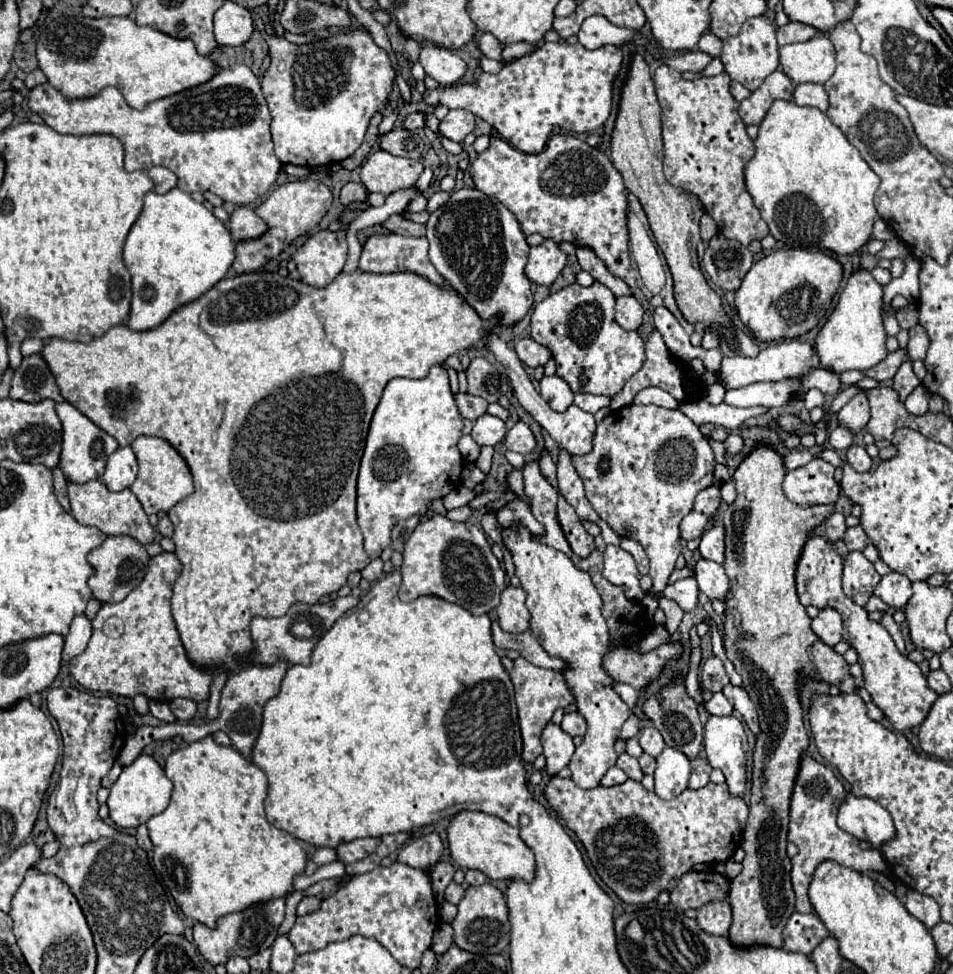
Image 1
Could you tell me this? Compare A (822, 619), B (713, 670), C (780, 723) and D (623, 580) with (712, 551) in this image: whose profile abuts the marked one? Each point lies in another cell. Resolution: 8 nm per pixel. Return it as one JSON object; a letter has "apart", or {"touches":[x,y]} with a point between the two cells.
{"A":"apart","B":"apart","C":{"touches":[724,541]},"D":"apart"}

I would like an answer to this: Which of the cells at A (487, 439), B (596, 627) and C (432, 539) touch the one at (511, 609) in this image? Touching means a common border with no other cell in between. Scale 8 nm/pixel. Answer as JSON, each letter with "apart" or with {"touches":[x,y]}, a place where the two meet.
{"A":"apart","B":{"touches":[525,604]},"C":{"touches":[500,596]}}

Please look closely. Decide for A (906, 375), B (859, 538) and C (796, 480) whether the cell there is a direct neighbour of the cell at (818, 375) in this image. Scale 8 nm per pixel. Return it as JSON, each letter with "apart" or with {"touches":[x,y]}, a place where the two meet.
{"A":"apart","B":"apart","C":"apart"}

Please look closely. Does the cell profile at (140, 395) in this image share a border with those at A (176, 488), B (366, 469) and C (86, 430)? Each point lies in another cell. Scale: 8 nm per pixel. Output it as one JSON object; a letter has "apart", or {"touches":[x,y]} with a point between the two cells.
{"A":{"touches":[183,459]},"B":{"touches":[381,396]},"C":{"touches":[92,421]}}

